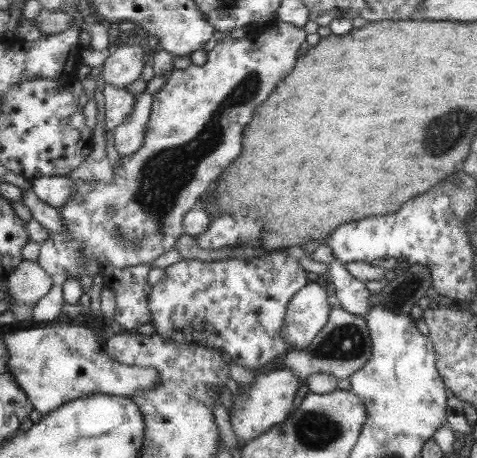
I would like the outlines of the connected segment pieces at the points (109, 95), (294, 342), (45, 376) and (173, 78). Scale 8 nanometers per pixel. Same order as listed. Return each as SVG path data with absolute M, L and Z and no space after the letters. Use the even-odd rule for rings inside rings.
M105 84L103 94L106 102L106 127L113 132L133 114L135 95L113 84Z
M315 281L307 282L290 300L279 336L283 336L293 350L303 350L325 326L327 314L325 290Z
M55 322L46 327L15 330L4 334L7 352L11 352L11 360L7 363L7 371L14 374L14 380L27 392L34 408L43 416L70 401L93 395L111 395L131 397L141 389L153 389L160 379L158 373L151 368L142 368L120 364L107 352L104 341L95 337L95 332L83 325L69 322Z
M276 17L271 21L267 21L265 24L267 28L261 32L258 32L255 27L251 26L247 29L245 35L237 38L237 40L226 37L222 41L217 41L215 46L209 52L207 51L206 61L201 66L191 63L185 69L171 70L163 86L152 94L153 102L150 106L150 115L147 118L146 127L143 130L141 146L137 148L133 156L119 155L118 165L113 168L115 169L115 182L113 182L113 184L103 182L103 180L77 180L77 192L71 196L71 200L69 200L65 206L59 208L61 215L63 215L63 223L65 223L66 232L49 232L49 238L42 244L42 251L38 264L41 265L51 277L61 281L66 279L79 280L78 278L80 275L87 274L85 262L89 261L89 259L96 259L96 261L105 259L119 269L140 264L149 264L155 261L157 257L164 255L165 252L169 251L169 249L174 246L175 241L182 234L183 215L185 215L185 212L189 211L194 204L197 204L201 200L201 196L205 194L207 186L219 176L221 170L225 170L223 166L231 164L231 162L239 156L239 152L241 152L241 132L243 132L243 126L251 120L253 110L255 110L261 102L265 102L265 98L269 96L269 92L271 92L271 90L293 70L293 64L296 63L295 58L297 58L297 48L305 42L306 34L303 28L299 28L299 26L287 24L286 21L278 20ZM83 245L85 245L83 251L84 255L81 259L82 263L79 264L79 249L81 249Z

